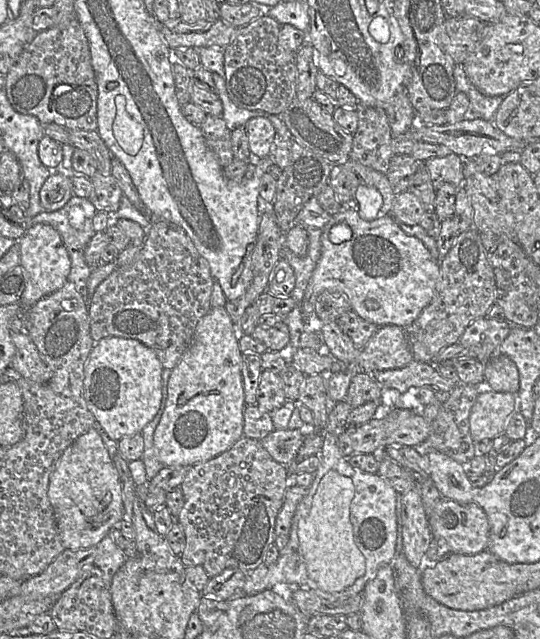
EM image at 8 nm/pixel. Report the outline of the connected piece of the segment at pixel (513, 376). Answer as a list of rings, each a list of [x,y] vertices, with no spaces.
[[[496,354],[485,363],[484,379],[492,391],[513,394],[519,391],[518,369],[506,355]]]

